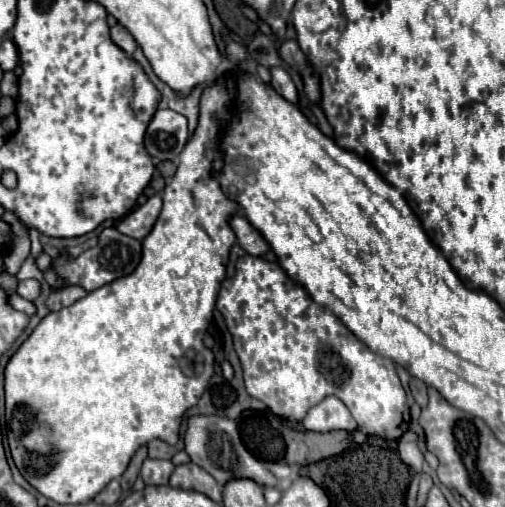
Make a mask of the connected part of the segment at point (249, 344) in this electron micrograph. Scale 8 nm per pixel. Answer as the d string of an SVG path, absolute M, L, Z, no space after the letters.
M253 255L241 257L237 261L235 277L221 283L217 309L223 313L227 329L233 335L235 351L245 373L247 393L263 401L277 417L299 423L303 421L311 405L317 405L327 395L337 395L349 407L361 433L379 435L385 439L399 439L407 431L409 407L395 371L395 363L363 345L333 313L315 303L299 283L289 279L277 263Z

